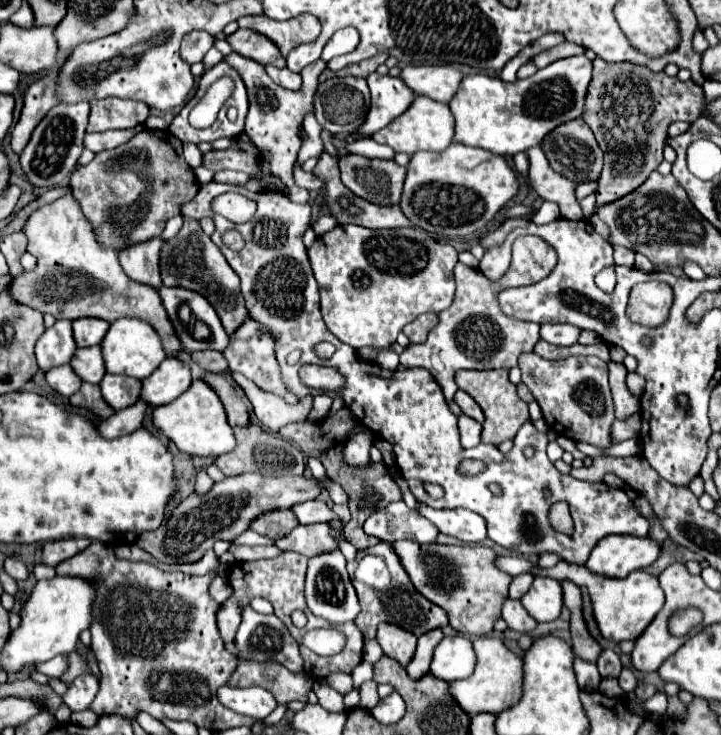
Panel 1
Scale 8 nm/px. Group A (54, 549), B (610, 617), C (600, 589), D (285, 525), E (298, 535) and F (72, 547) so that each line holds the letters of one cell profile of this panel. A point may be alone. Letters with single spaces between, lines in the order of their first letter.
A F
B C
D
E

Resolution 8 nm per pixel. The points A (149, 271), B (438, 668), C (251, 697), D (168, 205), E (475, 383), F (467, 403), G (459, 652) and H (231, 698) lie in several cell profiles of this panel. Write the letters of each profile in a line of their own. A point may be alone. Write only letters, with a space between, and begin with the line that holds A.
A
B G
C H
D
E
F

